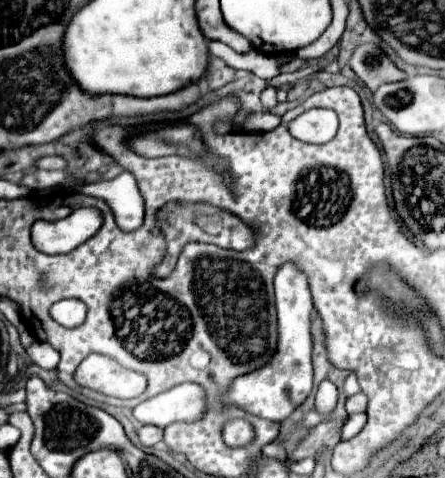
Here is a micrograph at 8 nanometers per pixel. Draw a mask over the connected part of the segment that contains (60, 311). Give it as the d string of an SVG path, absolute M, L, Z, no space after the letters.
M61 299L51 307L51 317L63 327L79 327L85 321L87 307L79 299Z

